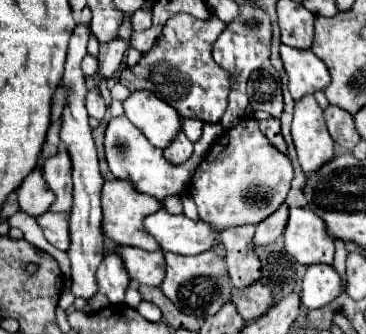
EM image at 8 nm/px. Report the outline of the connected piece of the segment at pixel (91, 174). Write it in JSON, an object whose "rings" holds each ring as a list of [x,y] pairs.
{"rings":[[[78,24],[74,28],[74,34],[70,38],[70,48],[68,48],[68,60],[66,60],[66,72],[64,72],[64,82],[70,86],[70,96],[68,104],[62,114],[62,146],[70,152],[72,166],[74,166],[74,206],[72,206],[72,218],[70,218],[70,262],[72,262],[72,292],[78,298],[92,298],[98,292],[96,286],[96,268],[102,262],[104,254],[104,236],[102,236],[102,208],[100,208],[100,190],[102,190],[102,176],[98,170],[98,156],[96,156],[96,146],[92,140],[92,128],[88,124],[88,112],[84,108],[84,96],[86,96],[86,86],[84,86],[84,72],[80,70],[80,62],[86,56],[86,44],[88,44],[88,28],[84,24]]]}

